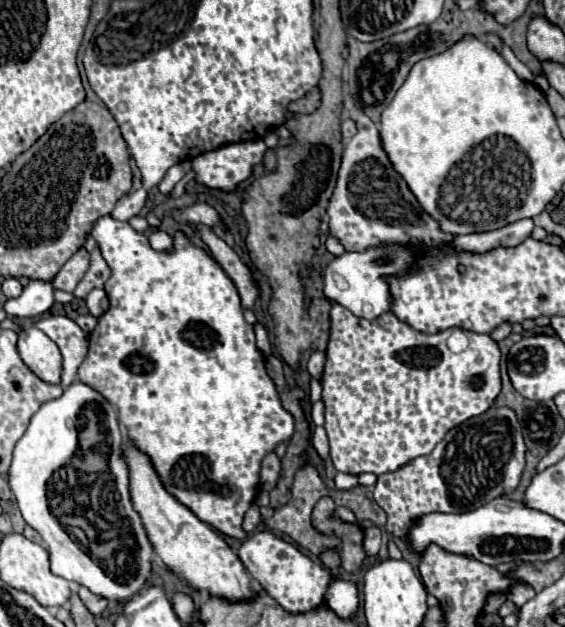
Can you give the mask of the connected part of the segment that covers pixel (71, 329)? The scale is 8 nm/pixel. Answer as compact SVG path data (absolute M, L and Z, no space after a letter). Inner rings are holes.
M51 314L36 322L62 353L62 387L68 387L76 379L76 371L88 355L88 335L68 317Z

